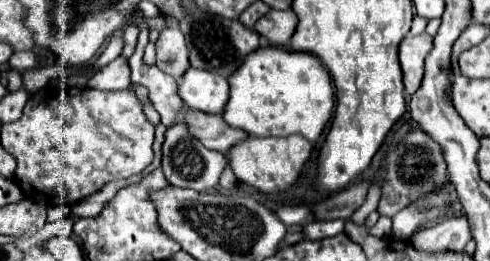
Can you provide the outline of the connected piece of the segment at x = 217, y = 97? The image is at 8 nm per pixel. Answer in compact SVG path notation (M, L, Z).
M191 67L187 69L185 77L181 77L179 93L189 109L223 115L223 109L229 101L229 83L217 73Z

